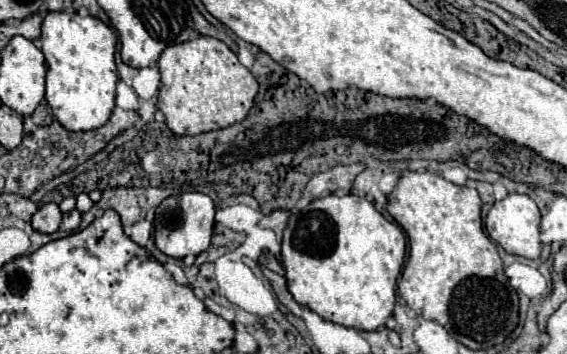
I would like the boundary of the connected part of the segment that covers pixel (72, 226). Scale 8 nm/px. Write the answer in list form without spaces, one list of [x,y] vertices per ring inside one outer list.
[[[72,210],[68,214],[64,214],[64,220],[62,220],[62,228],[68,230],[68,232],[74,232],[78,226],[80,226],[80,218],[82,214],[78,210]]]

